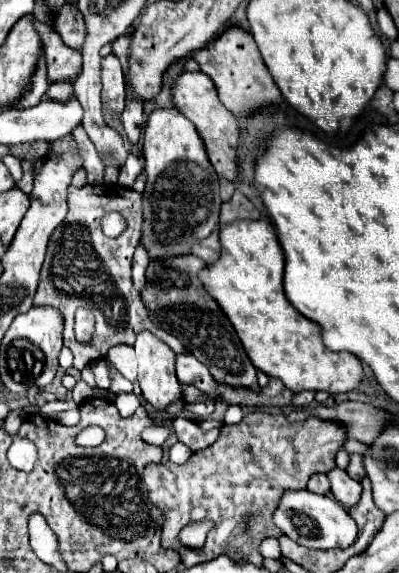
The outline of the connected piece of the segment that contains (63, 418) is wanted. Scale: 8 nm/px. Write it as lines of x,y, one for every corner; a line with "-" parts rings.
75,407
75,409
69,409
69,411
63,411
57,415
57,421
63,423
63,425
77,425
79,423
79,417
81,417
81,407

